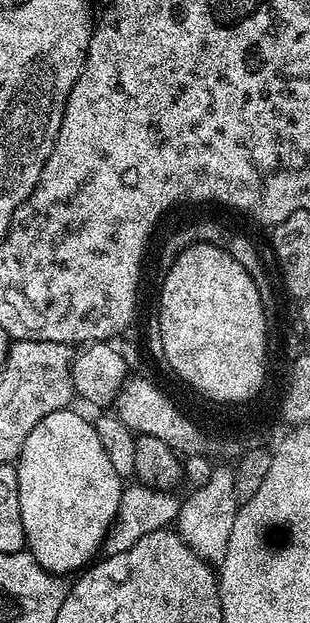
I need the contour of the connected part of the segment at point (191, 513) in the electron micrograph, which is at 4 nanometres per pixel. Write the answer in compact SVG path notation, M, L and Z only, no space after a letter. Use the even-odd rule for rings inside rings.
M213 466L210 481L195 488L193 495L183 496L180 512L174 524L177 535L198 553L207 563L218 565L226 557L230 545L230 533L234 533L234 517L238 510L236 498L236 473L231 466Z

